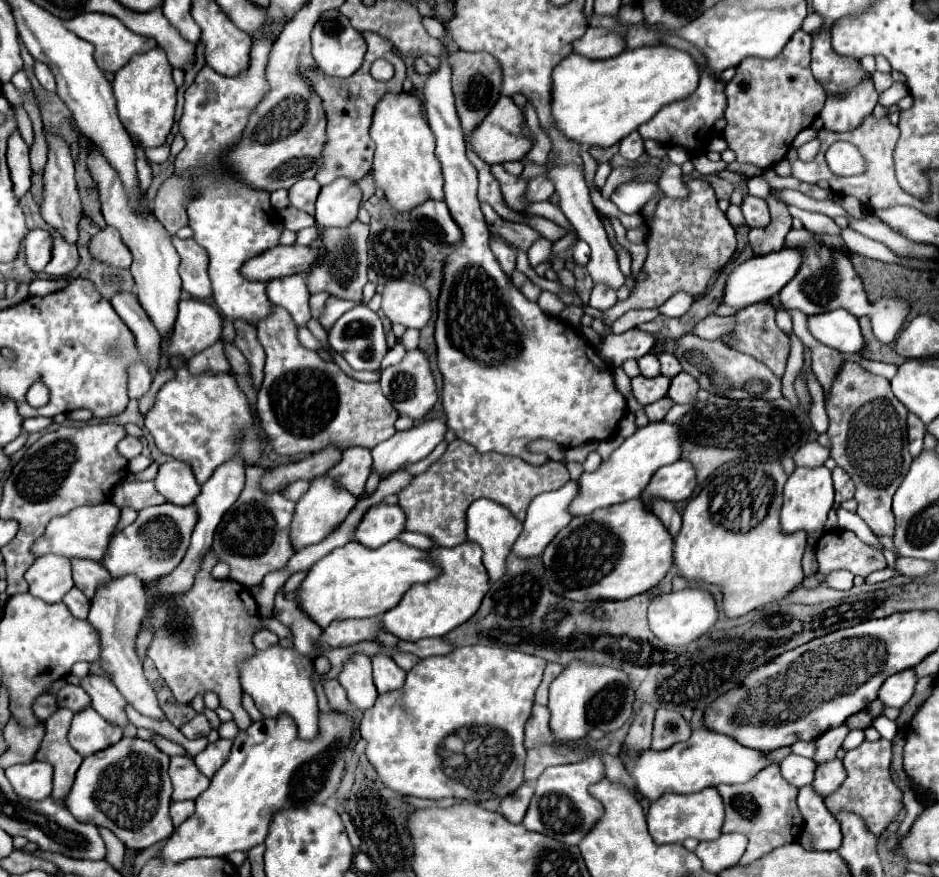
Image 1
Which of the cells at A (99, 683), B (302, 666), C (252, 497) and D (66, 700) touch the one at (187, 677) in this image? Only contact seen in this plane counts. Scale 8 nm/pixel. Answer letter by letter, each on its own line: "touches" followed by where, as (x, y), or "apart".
A: apart
B: touches (238, 670)
C: touches (238, 582)
D: apart

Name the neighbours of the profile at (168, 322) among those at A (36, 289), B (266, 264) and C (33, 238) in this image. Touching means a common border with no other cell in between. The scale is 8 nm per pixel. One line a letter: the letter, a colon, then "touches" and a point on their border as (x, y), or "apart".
A: apart
B: apart
C: apart

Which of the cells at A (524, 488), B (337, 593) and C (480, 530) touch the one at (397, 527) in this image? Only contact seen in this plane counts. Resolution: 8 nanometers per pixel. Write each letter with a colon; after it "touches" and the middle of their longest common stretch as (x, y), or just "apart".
A: touches (403, 514)
B: touches (372, 548)
C: apart

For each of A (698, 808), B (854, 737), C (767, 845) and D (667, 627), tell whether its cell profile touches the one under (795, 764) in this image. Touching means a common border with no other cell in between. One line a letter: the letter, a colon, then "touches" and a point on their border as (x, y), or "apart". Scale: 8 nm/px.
A: apart
B: apart
C: touches (785, 779)
D: apart

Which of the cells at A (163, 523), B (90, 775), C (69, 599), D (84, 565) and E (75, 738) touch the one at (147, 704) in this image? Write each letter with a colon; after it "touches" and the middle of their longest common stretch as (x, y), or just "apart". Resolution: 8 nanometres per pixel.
A: touches (131, 574)
B: apart
C: touches (89, 610)
D: touches (99, 587)
E: apart

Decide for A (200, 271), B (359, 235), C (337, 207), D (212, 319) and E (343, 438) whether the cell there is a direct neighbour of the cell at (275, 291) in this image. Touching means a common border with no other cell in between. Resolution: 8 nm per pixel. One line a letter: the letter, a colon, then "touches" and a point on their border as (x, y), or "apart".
A: apart
B: touches (307, 285)
C: apart
D: apart
E: touches (288, 311)

